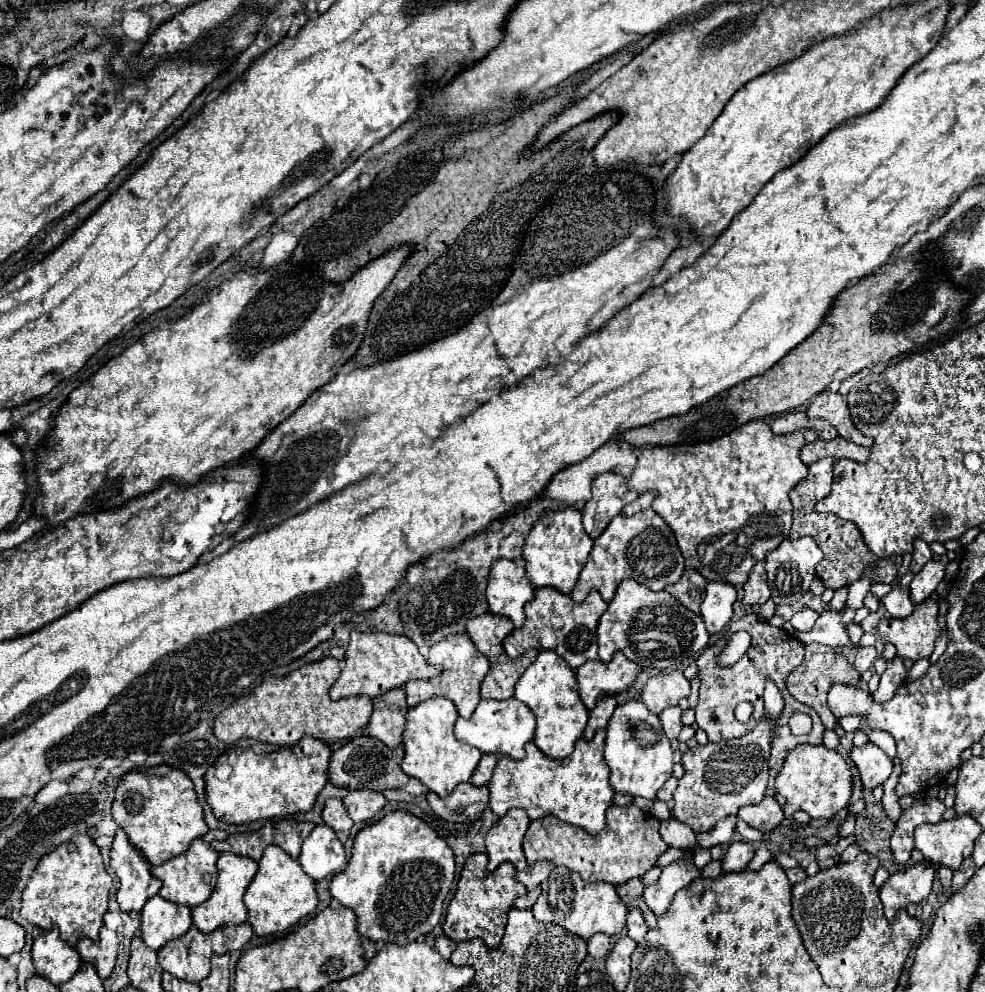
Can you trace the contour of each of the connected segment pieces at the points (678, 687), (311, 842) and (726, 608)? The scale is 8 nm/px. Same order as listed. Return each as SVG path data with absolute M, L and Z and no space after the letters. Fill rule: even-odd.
M674 671L668 675L650 677L640 697L654 715L660 715L666 707L678 705L678 701L688 695L690 695L690 681L680 671Z
M316 825L308 839L302 843L298 861L306 875L310 875L314 881L320 881L330 873L342 871L346 865L346 853L328 825Z
M724 581L708 583L706 597L702 601L702 619L710 635L724 631L724 627L732 619L734 601L736 601L734 585L724 583Z

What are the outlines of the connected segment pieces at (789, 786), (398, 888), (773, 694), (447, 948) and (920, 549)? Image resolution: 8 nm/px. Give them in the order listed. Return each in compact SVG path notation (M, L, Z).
M798 745L786 755L784 767L776 777L776 791L786 797L786 815L806 811L812 819L830 819L844 809L852 795L852 771L842 755L824 745Z
M392 811L356 835L352 857L346 869L334 875L330 893L336 901L340 901L344 907L350 907L358 915L358 933L376 943L392 941L404 945L416 941L422 935L428 935L440 923L444 901L452 889L454 871L454 853L432 827L428 827L416 815L406 811Z
M768 683L766 685L766 691L764 691L764 707L766 707L766 717L768 719L778 717L782 713L782 709L784 709L784 699L782 699L782 695L776 689L774 683Z
M440 935L440 937L436 937L434 947L436 947L436 951L438 951L438 953L440 953L444 959L450 959L452 951L456 949L456 943L454 943L452 939L448 939L446 935Z
M914 539L914 553L912 553L912 565L910 565L912 573L916 575L926 565L926 561L932 559L932 555L934 553L932 553L932 549L930 549L930 545L926 541Z

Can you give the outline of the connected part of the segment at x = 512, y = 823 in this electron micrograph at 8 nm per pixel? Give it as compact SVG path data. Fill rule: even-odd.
M510 809L500 817L490 831L486 833L486 853L488 853L488 871L494 871L500 863L510 861L514 867L526 869L528 863L522 853L522 837L530 825L530 817L522 809Z

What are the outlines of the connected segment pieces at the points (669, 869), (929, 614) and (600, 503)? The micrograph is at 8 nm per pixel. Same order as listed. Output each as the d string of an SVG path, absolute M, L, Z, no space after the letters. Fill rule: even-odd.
M686 857L682 861L670 863L662 869L660 879L644 889L644 903L656 913L656 917L662 917L674 899L676 891L686 887L690 881L700 877L698 869L692 865L692 857Z
M926 599L916 605L914 613L906 619L884 619L878 627L880 637L892 643L902 659L928 659L934 651L934 643L940 637L938 603Z
M610 471L610 473L598 475L592 483L592 499L586 503L582 511L586 533L592 539L600 537L606 525L616 515L620 515L622 509L624 509L624 515L634 515L638 511L644 511L656 499L656 493L642 493L638 499L636 497L638 493L628 487L626 479L620 473Z

